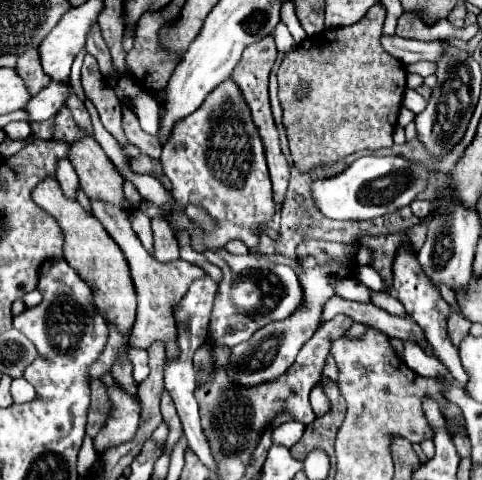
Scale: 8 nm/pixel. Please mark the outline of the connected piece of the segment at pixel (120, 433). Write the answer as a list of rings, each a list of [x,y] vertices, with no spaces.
[[[105,372],[99,380],[105,384],[111,400],[109,416],[99,434],[93,438],[95,452],[103,454],[107,448],[121,446],[135,438],[141,422],[141,400],[137,394],[129,394],[127,390],[123,390],[115,382],[111,372]]]

